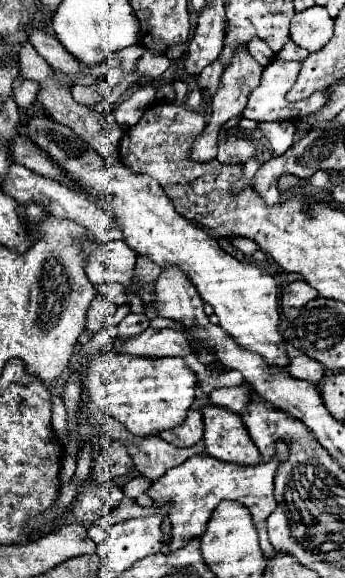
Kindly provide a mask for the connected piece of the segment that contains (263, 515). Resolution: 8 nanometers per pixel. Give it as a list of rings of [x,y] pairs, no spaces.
[[[279,440],[279,442],[275,442],[275,456],[269,462],[261,460],[251,466],[241,466],[241,464],[229,464],[229,462],[217,460],[213,456],[191,456],[183,464],[169,468],[147,490],[149,498],[155,504],[173,502],[173,508],[169,510],[169,520],[173,526],[173,530],[171,530],[173,542],[169,544],[169,550],[181,548],[185,544],[185,540],[201,536],[205,532],[205,524],[207,524],[211,512],[215,510],[215,506],[221,500],[237,500],[237,502],[245,504],[249,508],[255,524],[267,520],[271,510],[275,510],[275,500],[271,500],[273,476],[275,476],[279,464],[287,460],[287,456],[289,456],[289,448],[283,440]]]

